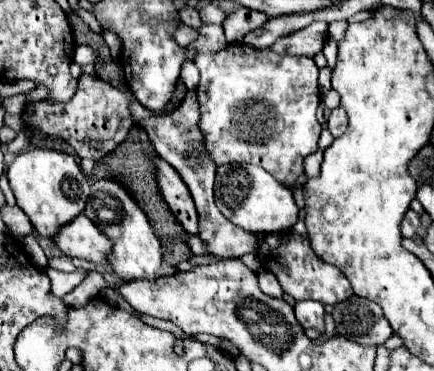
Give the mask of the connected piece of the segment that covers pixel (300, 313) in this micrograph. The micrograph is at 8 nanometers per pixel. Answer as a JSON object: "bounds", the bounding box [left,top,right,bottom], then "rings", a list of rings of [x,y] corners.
{"bounds":[295,300,325,334],"rings":[[[301,300],[295,304],[295,316],[303,328],[315,328],[325,334],[325,308],[315,300]]]}

